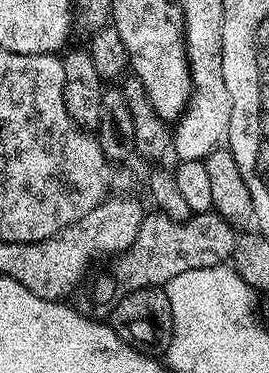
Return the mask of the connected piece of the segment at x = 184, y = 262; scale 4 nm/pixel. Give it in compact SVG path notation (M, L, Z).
M157 211L147 212L132 247L113 258L114 266L95 279L90 289L89 312L98 319L109 318L120 299L136 289L164 287L176 275L184 275L184 271L227 264L234 255L235 236L234 226L213 211L193 214L186 221L177 221Z

